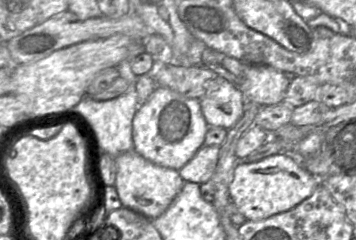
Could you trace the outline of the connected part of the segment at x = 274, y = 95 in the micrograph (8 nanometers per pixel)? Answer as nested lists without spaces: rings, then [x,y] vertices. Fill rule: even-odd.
[[[245,64],[245,76],[238,87],[246,101],[264,107],[282,103],[289,84],[284,72],[265,65]]]

